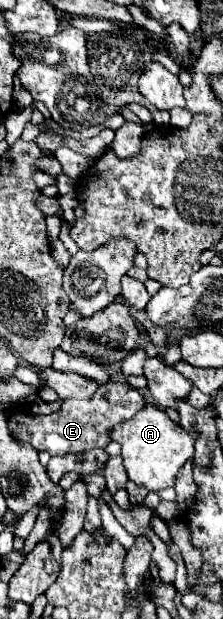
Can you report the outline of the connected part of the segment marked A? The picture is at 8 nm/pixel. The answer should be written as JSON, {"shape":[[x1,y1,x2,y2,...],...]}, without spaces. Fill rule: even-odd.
{"shape":[[149,403,133,419,115,425,111,429,111,439,121,443,123,465,129,479,149,491,163,491,165,487,175,487,177,475,183,469,185,461,193,459,195,441,199,435,183,429,179,423,171,421,165,411]]}

